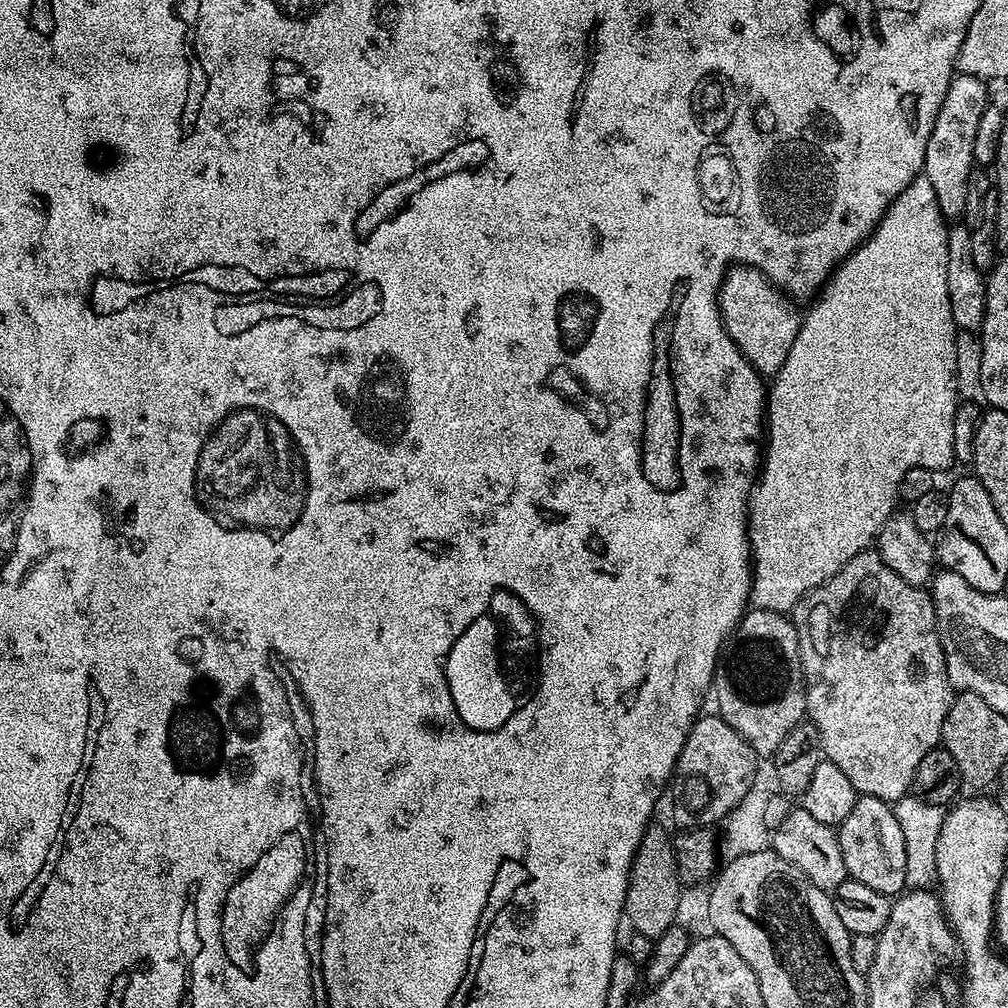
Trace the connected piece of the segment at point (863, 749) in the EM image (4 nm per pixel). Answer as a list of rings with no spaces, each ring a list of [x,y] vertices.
[[[865,550],[859,552],[854,558],[850,558],[822,586],[818,586],[812,592],[807,592],[792,609],[790,619],[798,636],[800,665],[804,671],[806,716],[818,730],[823,759],[834,762],[834,766],[838,766],[838,770],[842,770],[842,774],[850,778],[850,782],[859,795],[873,796],[889,802],[895,802],[909,795],[913,791],[912,783],[914,774],[918,770],[918,762],[922,762],[922,758],[926,758],[926,754],[930,754],[930,750],[941,743],[943,719],[946,718],[954,697],[954,689],[946,670],[944,644],[940,641],[940,633],[936,631],[936,615],[931,591],[906,582],[883,561],[879,551]]]

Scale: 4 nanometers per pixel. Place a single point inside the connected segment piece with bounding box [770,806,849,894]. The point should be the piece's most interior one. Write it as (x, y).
(814, 847)

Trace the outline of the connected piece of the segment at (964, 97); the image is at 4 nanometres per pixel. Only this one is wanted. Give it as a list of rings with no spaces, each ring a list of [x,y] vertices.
[[[953,75],[946,90],[946,98],[942,102],[942,110],[938,110],[938,118],[934,118],[934,130],[930,130],[930,142],[926,142],[926,158],[922,174],[930,178],[934,198],[938,198],[940,212],[946,218],[960,218],[964,214],[966,182],[974,167],[972,158],[974,134],[978,131],[982,110],[986,110],[990,103],[987,87],[989,88],[989,85],[977,76]]]

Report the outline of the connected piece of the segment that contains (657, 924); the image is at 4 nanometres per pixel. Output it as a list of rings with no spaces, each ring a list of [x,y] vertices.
[[[650,826],[632,859],[624,898],[623,919],[632,932],[643,936],[661,936],[667,928],[677,923],[676,911],[680,908],[680,875],[676,873],[672,836],[664,828]]]

